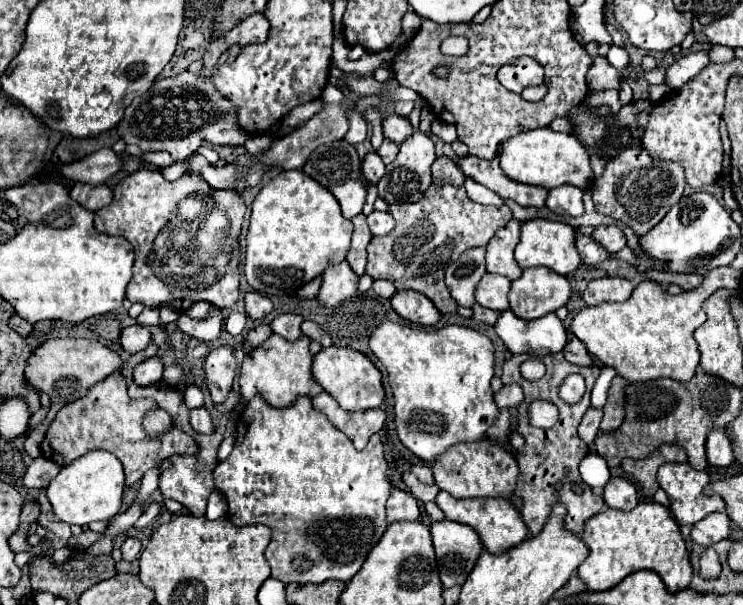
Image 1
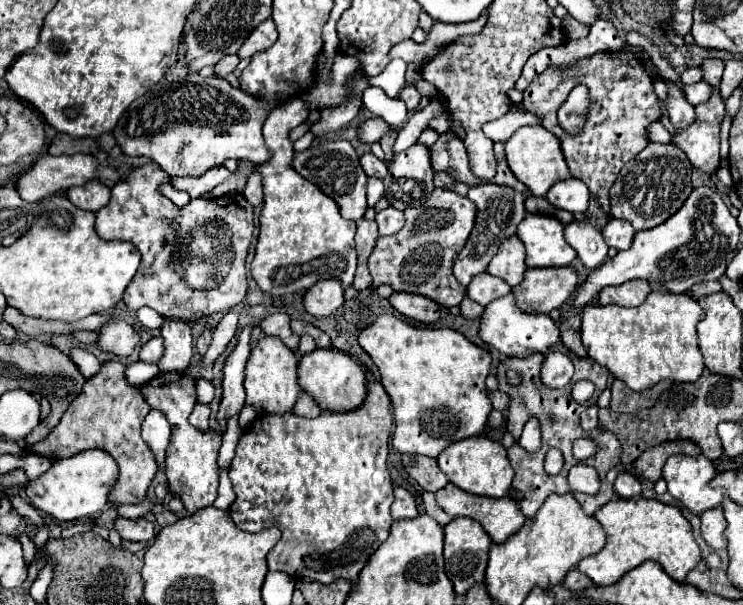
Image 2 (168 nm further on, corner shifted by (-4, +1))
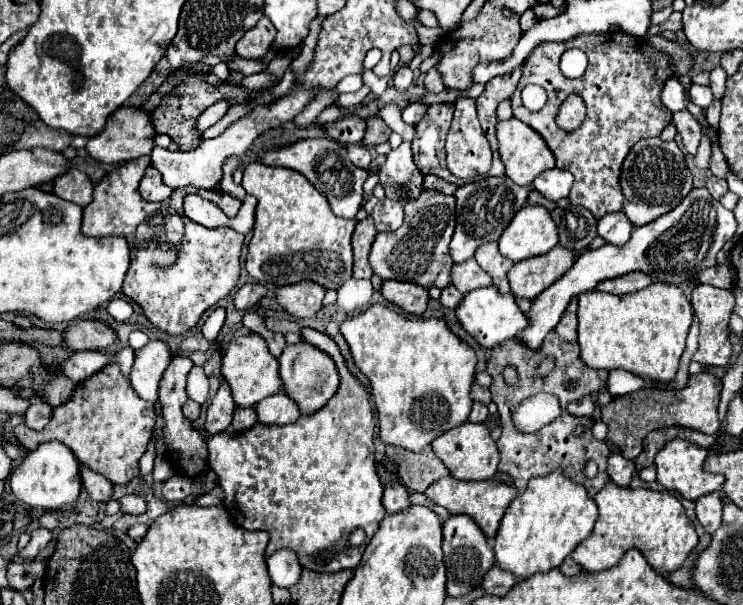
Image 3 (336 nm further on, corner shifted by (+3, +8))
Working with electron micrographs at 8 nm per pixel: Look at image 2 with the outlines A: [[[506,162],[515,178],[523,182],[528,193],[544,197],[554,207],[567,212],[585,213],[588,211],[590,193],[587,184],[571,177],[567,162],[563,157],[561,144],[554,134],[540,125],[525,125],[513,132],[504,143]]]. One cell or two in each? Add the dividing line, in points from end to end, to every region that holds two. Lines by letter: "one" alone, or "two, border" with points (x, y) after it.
A: two, border (570, 177), (559, 179), (545, 193), (545, 196)

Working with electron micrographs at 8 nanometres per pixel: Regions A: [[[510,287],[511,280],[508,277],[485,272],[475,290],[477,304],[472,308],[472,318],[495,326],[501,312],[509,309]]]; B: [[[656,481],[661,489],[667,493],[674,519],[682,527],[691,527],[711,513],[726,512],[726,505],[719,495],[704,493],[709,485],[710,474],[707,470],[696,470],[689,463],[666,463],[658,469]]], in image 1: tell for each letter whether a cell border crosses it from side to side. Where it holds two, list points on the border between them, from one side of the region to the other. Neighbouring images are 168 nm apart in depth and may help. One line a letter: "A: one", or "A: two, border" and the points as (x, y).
A: two, border (477, 303), (489, 308), (500, 312)
B: one

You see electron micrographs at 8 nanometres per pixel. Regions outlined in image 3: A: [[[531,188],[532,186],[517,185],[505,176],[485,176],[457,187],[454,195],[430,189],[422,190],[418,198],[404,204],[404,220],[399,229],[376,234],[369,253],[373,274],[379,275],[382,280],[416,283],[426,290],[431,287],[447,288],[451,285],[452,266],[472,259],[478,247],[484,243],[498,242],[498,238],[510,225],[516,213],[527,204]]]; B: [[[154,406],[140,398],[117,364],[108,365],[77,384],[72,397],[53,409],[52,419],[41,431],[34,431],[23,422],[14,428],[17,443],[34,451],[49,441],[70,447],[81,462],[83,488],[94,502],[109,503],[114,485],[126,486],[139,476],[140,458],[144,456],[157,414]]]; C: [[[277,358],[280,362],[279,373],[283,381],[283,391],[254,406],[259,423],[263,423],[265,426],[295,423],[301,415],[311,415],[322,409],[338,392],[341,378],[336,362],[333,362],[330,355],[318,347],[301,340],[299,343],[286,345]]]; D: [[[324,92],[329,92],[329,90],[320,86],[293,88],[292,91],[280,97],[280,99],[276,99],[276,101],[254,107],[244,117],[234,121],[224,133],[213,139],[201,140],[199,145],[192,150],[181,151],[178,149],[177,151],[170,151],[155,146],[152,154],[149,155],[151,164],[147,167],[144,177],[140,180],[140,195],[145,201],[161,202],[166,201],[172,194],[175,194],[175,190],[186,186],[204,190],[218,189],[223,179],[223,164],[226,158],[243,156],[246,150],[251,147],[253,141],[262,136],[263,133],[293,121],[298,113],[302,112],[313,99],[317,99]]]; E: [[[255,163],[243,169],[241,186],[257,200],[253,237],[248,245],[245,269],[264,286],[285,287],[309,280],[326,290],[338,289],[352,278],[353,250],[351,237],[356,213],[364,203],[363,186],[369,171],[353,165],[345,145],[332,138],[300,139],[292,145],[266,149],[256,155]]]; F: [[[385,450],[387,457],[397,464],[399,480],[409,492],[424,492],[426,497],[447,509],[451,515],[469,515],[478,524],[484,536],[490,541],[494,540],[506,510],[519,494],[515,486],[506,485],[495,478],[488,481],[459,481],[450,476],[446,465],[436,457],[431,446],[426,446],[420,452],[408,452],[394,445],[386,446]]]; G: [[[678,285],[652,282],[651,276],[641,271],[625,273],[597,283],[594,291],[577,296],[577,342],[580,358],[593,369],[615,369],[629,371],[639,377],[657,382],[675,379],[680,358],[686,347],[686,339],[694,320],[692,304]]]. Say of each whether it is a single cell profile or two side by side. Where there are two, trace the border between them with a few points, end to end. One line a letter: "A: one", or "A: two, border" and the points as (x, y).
A: two, border (454, 195), (455, 226), (448, 246), (448, 253), (454, 263)
B: two, border (81, 464), (101, 474), (113, 485)
C: two, border (283, 391), (295, 401), (301, 414)
D: two, border (151, 163), (160, 173), (160, 177), (174, 190)
E: two, border (258, 163), (283, 166), (299, 172), (327, 201), (335, 214), (353, 219)
F: two, border (449, 476), (434, 480), (422, 491)
G: two, border (653, 282), (627, 294), (595, 290)

